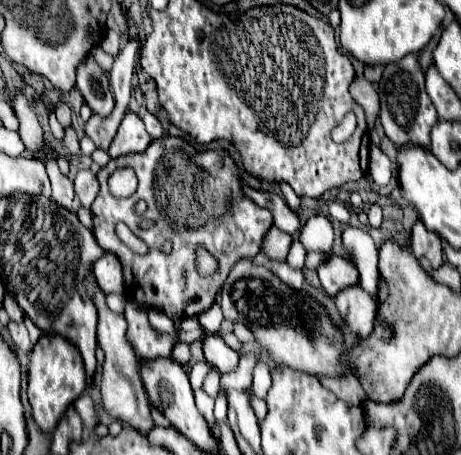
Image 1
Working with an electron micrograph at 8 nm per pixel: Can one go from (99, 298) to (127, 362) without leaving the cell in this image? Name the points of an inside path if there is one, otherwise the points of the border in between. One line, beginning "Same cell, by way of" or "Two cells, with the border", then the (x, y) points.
Same cell, by way of (113, 331)

